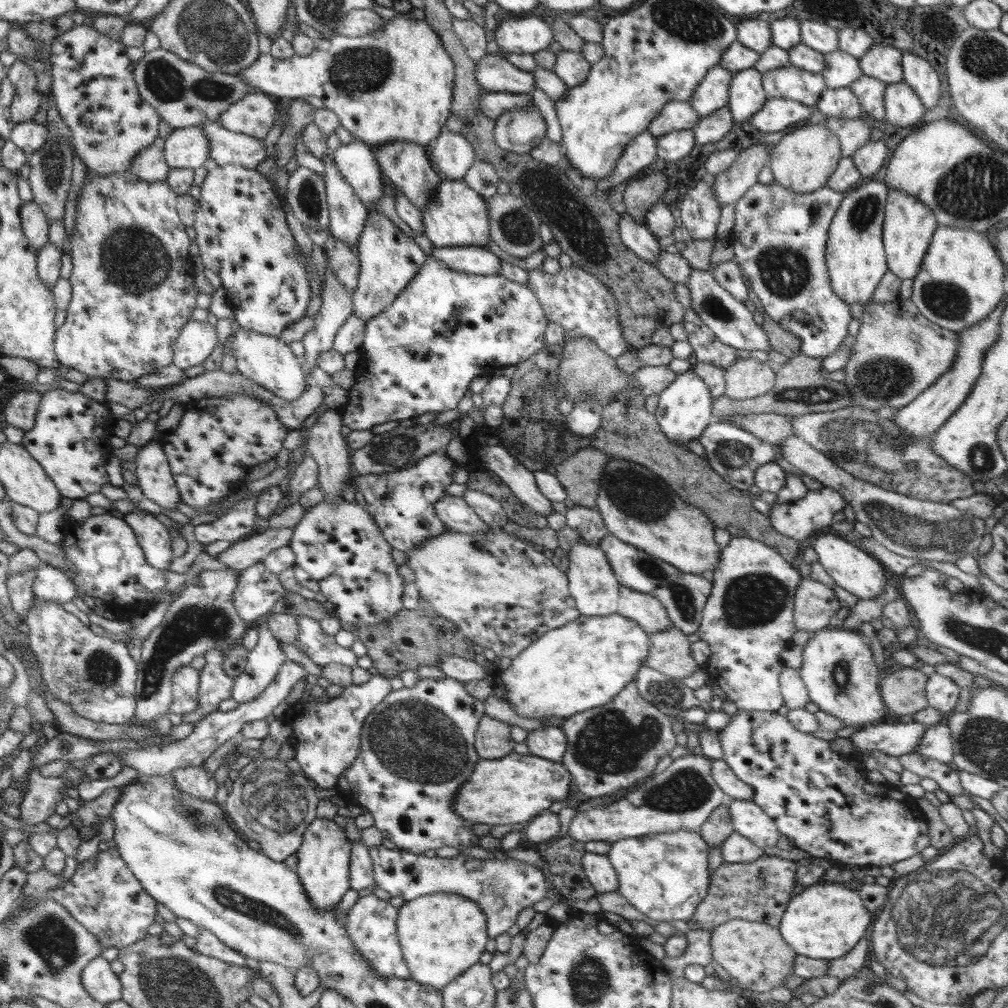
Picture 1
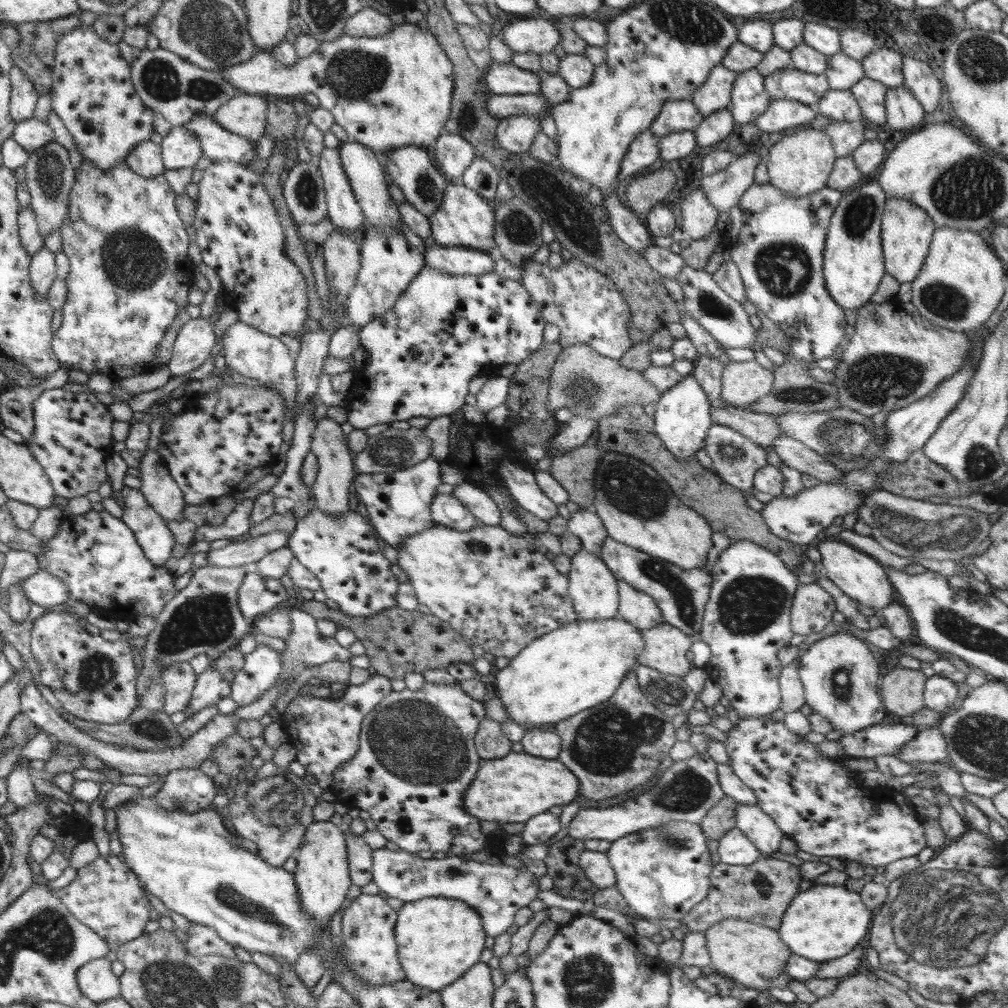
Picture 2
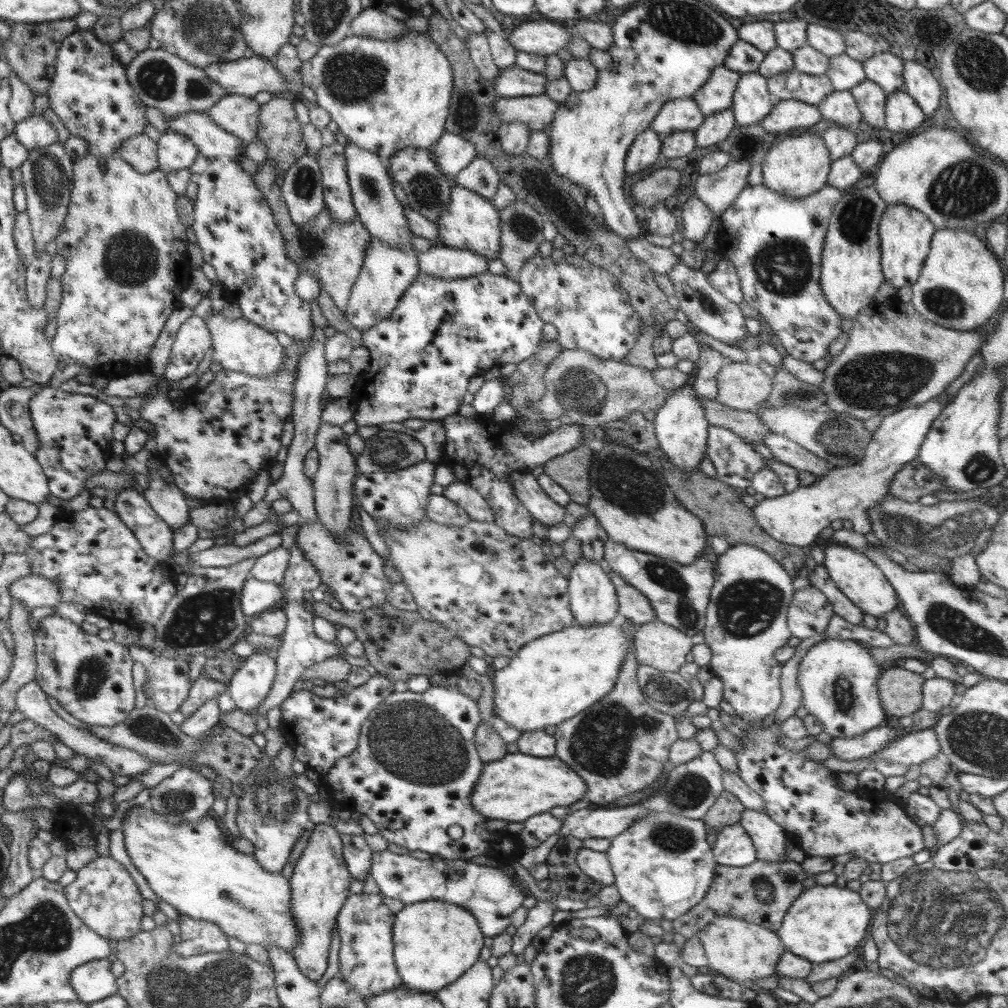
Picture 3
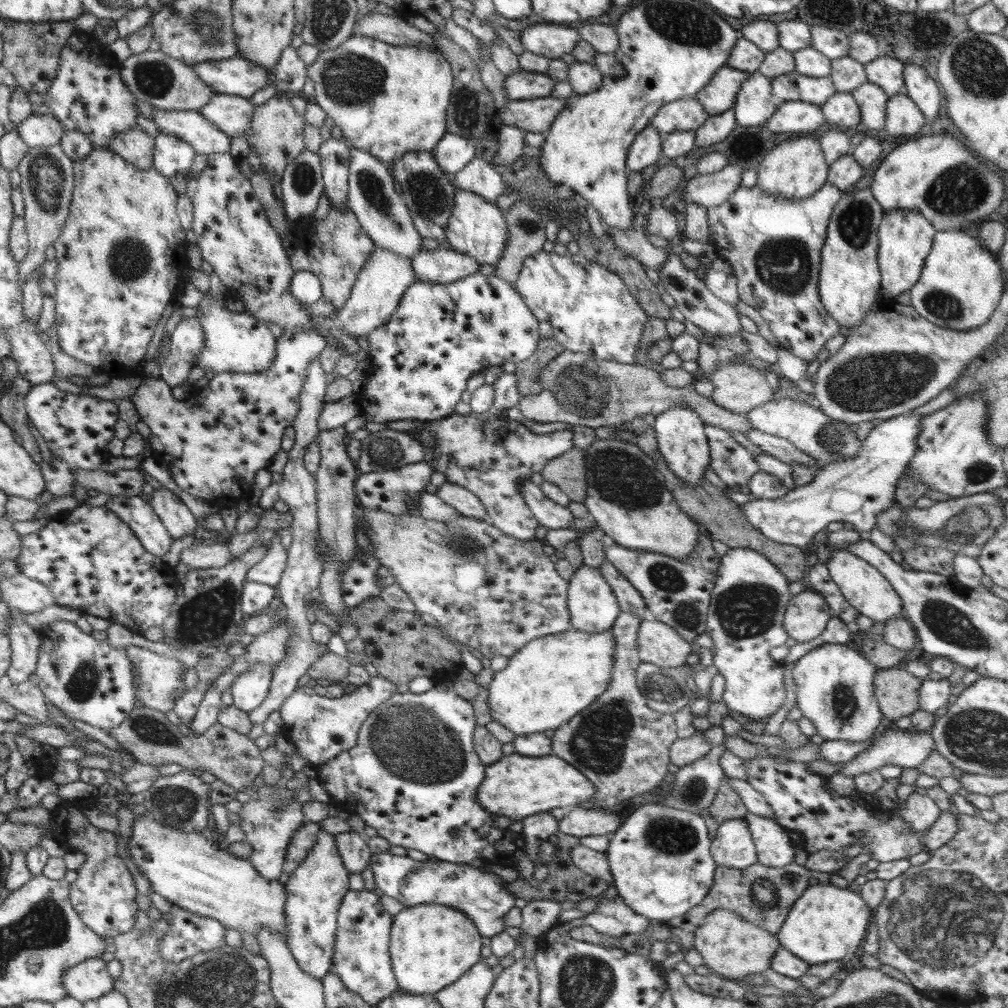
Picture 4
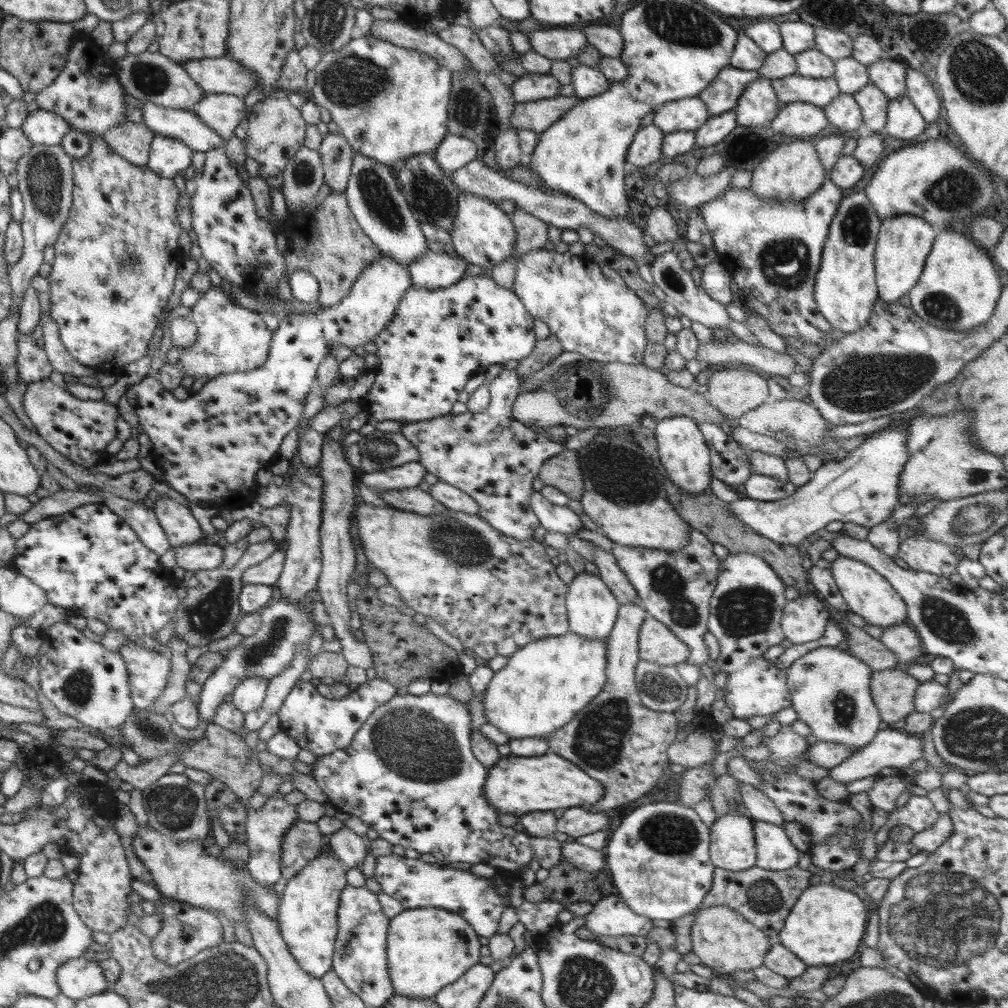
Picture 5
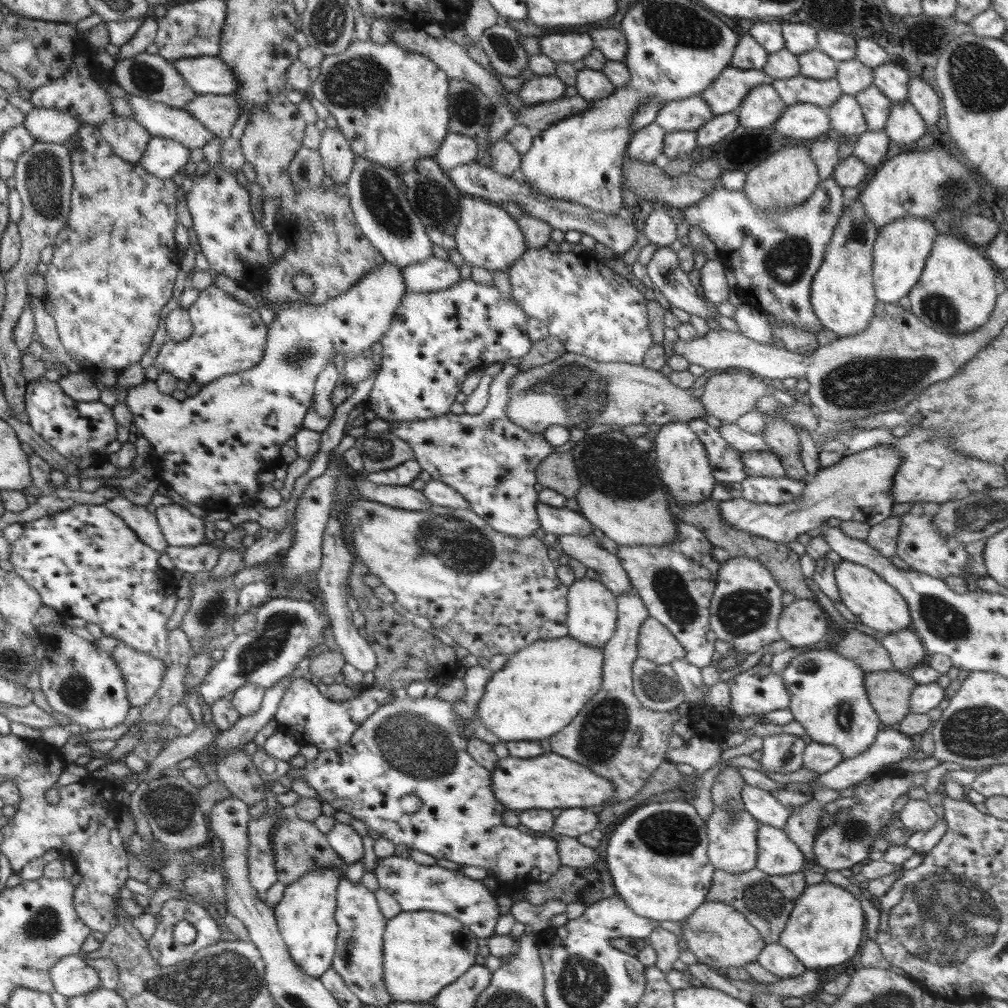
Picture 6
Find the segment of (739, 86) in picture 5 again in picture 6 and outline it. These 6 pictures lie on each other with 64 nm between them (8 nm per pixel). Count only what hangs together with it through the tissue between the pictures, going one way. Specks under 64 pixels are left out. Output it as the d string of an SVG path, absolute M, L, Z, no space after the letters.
M727 67L713 84L704 89L700 96L710 106L712 114L720 115L736 112L740 108L746 94L754 86L771 84L772 78L763 70L741 70Z

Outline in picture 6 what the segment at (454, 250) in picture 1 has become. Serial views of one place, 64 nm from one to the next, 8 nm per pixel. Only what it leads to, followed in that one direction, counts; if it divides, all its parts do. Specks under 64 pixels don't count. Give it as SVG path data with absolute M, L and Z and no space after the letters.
M435 255L402 269L407 292L436 292L449 289L461 280L459 268L450 259Z

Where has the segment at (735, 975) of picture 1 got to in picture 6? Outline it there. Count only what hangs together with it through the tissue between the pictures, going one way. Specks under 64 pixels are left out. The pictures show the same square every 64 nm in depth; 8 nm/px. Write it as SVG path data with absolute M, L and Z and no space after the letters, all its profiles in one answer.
M705 901L686 920L680 937L686 941L688 951L693 952L698 963L715 971L722 972L730 966L746 968L751 962L757 962L764 948L765 942L754 926L741 912L724 902Z

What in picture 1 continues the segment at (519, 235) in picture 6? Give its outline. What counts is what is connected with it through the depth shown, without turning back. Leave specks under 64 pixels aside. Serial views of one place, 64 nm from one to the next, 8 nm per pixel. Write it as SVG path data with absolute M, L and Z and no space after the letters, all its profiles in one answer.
M443 179L433 199L422 211L425 235L438 248L453 246L477 246L487 248L490 238L490 221L486 201L475 190L461 181Z

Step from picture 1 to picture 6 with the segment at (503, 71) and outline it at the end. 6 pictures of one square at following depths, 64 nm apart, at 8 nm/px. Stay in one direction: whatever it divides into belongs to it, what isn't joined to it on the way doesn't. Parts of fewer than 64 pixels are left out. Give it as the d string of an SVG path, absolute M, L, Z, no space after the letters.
M535 75L531 80L525 80L522 88L514 90L516 95L522 99L524 105L546 104L546 102L554 102L564 98L566 85L562 83L556 76L540 76Z

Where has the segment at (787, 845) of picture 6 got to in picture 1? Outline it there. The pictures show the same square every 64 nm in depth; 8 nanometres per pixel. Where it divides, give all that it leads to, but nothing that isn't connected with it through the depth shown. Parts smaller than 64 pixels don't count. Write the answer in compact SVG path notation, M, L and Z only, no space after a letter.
M731 799L727 807L735 832L748 838L762 850L768 846L776 846L782 834L778 832L773 818L770 818L756 803L752 800L748 802Z

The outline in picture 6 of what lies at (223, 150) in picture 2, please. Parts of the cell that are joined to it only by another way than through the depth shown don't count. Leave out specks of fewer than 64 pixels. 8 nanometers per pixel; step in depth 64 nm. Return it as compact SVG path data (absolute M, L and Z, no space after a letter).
M128 94L133 120L141 124L152 137L164 137L181 142L187 149L204 148L214 137L202 123L184 109Z

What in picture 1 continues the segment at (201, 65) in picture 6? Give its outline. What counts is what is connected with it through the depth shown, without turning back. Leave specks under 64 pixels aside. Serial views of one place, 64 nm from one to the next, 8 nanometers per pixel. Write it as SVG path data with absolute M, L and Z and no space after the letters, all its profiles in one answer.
M411 12L407 13L398 13L394 18L387 20L381 27L380 30L370 32L368 35L362 35L357 37L343 37L343 36L334 36L330 40L320 38L316 42L316 46L312 53L307 54L307 56L292 56L288 60L278 60L270 54L258 54L258 61L254 62L254 65L240 71L238 73L238 78L242 78L242 82L248 86L249 90L252 90L256 93L262 92L268 96L271 96L273 99L280 98L291 98L291 99L302 99L306 100L309 96L314 96L322 99L324 108L334 112L336 118L340 121L340 124L349 130L356 138L364 142L364 144L370 146L371 148L385 145L386 143L392 141L404 142L410 141L416 143L420 146L428 146L432 144L435 138L444 130L444 126L450 116L450 108L452 107L453 100L453 87L454 87L454 74L455 67L446 53L442 42L438 35L434 33L434 29L425 21L418 20L410 17Z

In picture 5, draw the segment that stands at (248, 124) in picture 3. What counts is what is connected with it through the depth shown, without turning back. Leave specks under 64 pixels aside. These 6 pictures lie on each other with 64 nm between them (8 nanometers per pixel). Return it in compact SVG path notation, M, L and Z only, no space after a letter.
M204 94L204 99L191 111L214 129L224 142L234 135L234 130L246 117L244 100L232 94Z

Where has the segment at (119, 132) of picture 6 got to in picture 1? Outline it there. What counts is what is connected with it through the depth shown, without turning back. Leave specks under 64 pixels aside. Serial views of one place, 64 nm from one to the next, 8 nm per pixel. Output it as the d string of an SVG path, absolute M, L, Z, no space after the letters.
M147 146L135 154L129 172L148 183L165 182L171 170L166 163L164 151Z

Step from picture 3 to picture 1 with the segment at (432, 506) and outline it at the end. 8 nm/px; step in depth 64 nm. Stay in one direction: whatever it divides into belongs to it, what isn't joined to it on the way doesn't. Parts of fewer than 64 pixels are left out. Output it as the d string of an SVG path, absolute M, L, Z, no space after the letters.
M445 493L434 505L434 512L447 530L462 534L488 533L490 526L484 524L472 507L462 497Z

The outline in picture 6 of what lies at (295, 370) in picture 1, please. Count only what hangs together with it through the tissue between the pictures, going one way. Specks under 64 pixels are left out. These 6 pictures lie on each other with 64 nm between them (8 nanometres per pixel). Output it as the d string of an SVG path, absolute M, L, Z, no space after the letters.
M213 284L199 291L196 302L189 306L187 312L190 322L193 324L193 333L182 342L174 342L167 338L167 341L162 344L152 364L161 372L172 373L178 380L184 380L188 384L198 382L202 386L221 376L251 369L262 360L268 326L262 321L258 309L254 310L254 308L240 303L235 297Z

